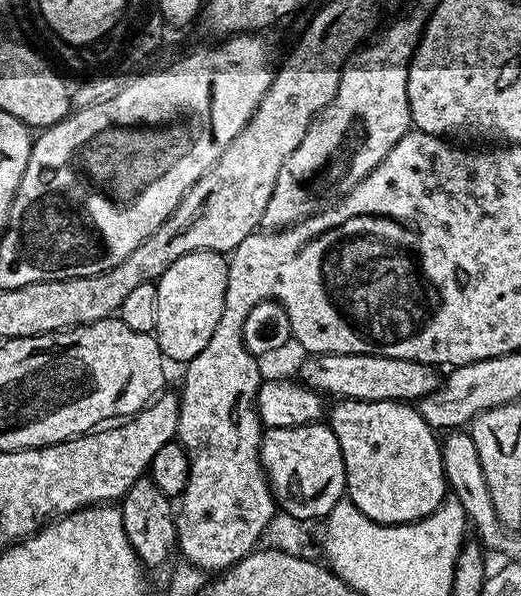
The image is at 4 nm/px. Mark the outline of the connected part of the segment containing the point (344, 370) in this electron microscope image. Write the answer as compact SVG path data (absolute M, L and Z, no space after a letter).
M311 354L297 368L300 381L320 394L338 399L414 403L436 389L439 376L429 364L409 359L385 358L383 355Z

